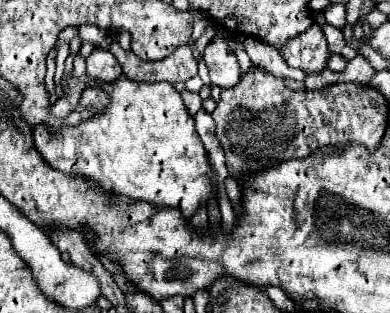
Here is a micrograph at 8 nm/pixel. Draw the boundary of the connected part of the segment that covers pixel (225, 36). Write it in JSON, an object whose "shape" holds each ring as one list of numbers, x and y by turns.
{"shape":[[219,31,203,51,211,83,217,83,221,89,237,85,239,79,239,63,235,53,229,49,229,41,231,33]]}

